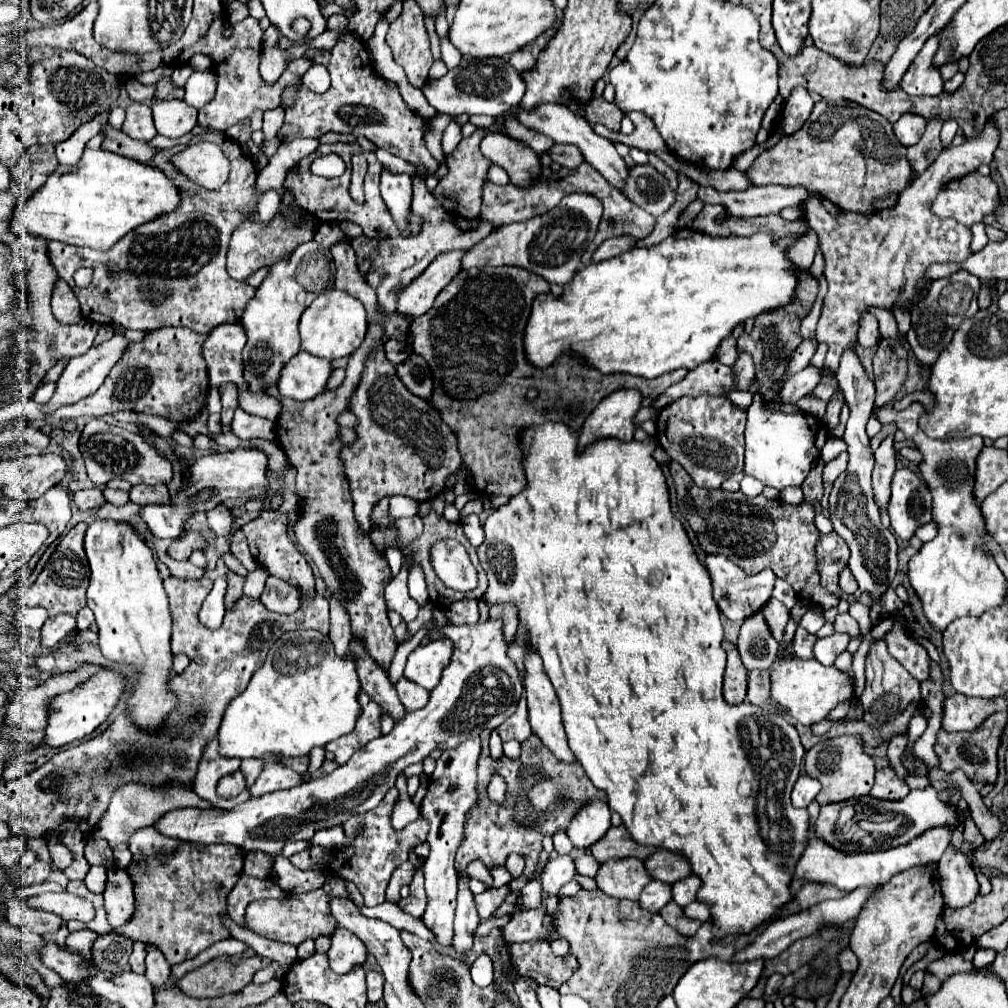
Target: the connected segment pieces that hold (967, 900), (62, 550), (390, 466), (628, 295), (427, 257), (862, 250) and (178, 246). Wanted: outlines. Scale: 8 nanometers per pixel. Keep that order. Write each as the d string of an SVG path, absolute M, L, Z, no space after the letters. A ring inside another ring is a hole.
M948 848L940 858L938 882L942 886L944 906L952 910L972 904L980 888L976 880L976 872L970 866L970 858L954 854L952 848Z
M78 522L58 544L56 552L50 556L48 564L44 566L42 574L34 582L32 588L22 596L26 606L44 606L48 608L50 616L68 612L68 614L78 614L86 606L86 588L88 588L88 560L84 554L84 532L86 524Z
M376 348L370 354L362 380L350 400L350 410L358 418L358 442L346 446L342 458L360 528L372 530L370 514L378 500L392 494L408 496L416 502L430 500L442 492L448 474L462 466L456 436L426 400L406 390L396 376L394 364L384 356L384 348Z
M678 228L672 236L668 236L666 240L662 240L656 246L632 248L632 250L628 250L628 252L612 258L612 260L590 264L590 266L582 268L580 272L576 272L576 278L568 286L564 286L562 296L554 298L552 294L548 294L548 296L544 294L544 298L536 298L536 302L532 304L532 318L530 318L528 330L526 330L528 358L530 358L532 364L544 368L544 366L550 366L558 358L558 354L562 354L564 350L570 348L572 352L582 354L588 360L590 366L600 368L604 374L628 372L628 374L636 374L636 376L644 376L644 378L658 378L664 372L672 372L672 370L678 370L678 368L694 370L700 364L712 360L712 356L720 348L722 340L726 340L740 322L746 322L748 318L758 318L760 314L770 312L770 310L784 308L784 306L788 306L788 304L792 304L796 300L794 292L796 292L796 286L798 286L798 276L796 276L798 266L788 258L786 250L790 246L794 246L794 242L798 242L800 238L802 236L786 236L786 238L774 240L772 234L766 234L766 232L758 232L758 234L752 234L752 236L724 236L724 238L718 238L718 236L708 236L704 232L696 232L696 230L690 230L690 228L682 228L682 230Z
M418 176L413 178L412 189L412 212L424 218L424 224L418 234L410 238L396 238L396 240L374 240L364 234L358 238L352 238L352 246L358 256L358 270L360 274L364 274L366 282L376 290L378 304L380 304L384 318L390 318L392 314L396 314L398 294L412 282L412 278L418 278L438 254L448 252L448 250L468 250L476 242L480 242L486 236L486 232L492 230L486 222L482 222L474 232L472 230L462 232L460 228L456 228L456 224L452 222L452 216L434 198L434 194L426 190L424 178L418 178ZM362 254L368 254L368 256L362 258Z
M992 120L986 122L984 132L968 140L962 146L946 148L934 164L920 174L904 194L896 200L894 206L884 208L872 216L856 214L842 210L838 216L832 216L824 208L824 196L820 192L810 192L804 200L804 216L810 228L816 230L820 238L820 250L824 254L824 276L828 280L828 294L824 298L822 316L818 320L816 340L828 344L824 366L836 374L844 350L854 350L856 334L860 328L860 316L868 308L886 308L886 310L906 310L918 306L922 290L930 288L926 272L932 264L944 262L964 262L972 256L970 228L962 226L956 220L942 220L932 214L932 200L940 194L942 186L948 186L954 178L962 178L966 172L976 170L980 164L990 164L996 142L990 138Z
M208 134L206 140L218 144L230 160L230 176L218 190L206 190L198 186L176 166L172 166L172 154L182 152L186 146L160 150L148 164L164 170L176 182L176 186L180 186L180 192L184 194L180 210L164 214L164 218L158 218L156 222L138 226L132 230L132 234L120 238L120 242L106 252L80 250L62 242L48 244L52 264L56 266L58 276L74 288L84 318L98 324L114 324L144 332L152 332L162 326L184 326L198 334L208 334L208 330L218 324L242 320L246 304L256 294L256 288L230 278L226 272L226 254L232 232L244 220L256 214L256 206L264 192L260 192L256 186L256 164L236 140L224 134ZM112 264L116 270L114 276L110 276ZM78 268L94 270L88 288L74 286L72 276ZM144 286L158 286L158 290L166 292L168 296L162 302L148 302L144 298Z

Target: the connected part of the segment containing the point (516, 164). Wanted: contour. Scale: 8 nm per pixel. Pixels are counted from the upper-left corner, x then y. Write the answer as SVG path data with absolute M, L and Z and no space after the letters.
M486 130L480 150L486 158L490 158L494 164L502 166L510 182L528 182L532 174L540 176L540 160L534 150L530 150L522 142L514 142L508 134L500 134L500 130Z

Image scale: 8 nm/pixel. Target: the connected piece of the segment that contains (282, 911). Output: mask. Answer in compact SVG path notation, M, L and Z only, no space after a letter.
M332 878L320 890L312 890L306 894L290 894L290 898L282 898L282 900L266 898L266 900L250 902L246 908L246 914L244 914L244 928L252 930L264 938L288 942L294 946L298 946L300 942L304 942L308 938L318 938L320 934L330 936L332 930L336 930L336 926L338 926L328 910L328 902L333 897L348 897L344 882L340 878Z

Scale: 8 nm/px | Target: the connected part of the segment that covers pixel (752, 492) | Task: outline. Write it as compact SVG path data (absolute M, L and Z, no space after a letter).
M744 476L742 478L742 484L740 484L740 490L746 494L746 496L758 496L758 494L762 494L762 484L758 482L758 480L754 480L754 478L750 478L750 476Z

